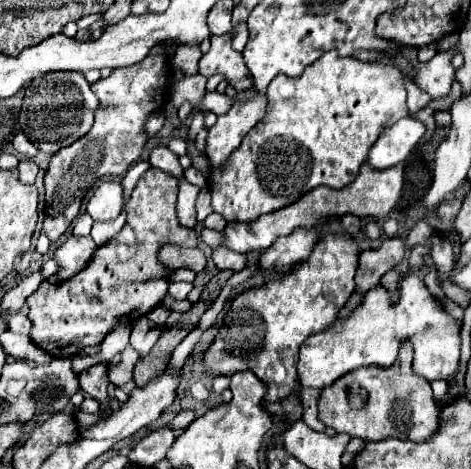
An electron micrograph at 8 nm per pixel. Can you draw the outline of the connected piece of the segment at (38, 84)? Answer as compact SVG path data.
M46 72L46 76L32 80L32 84L26 88L20 110L20 126L40 152L56 154L90 132L96 108L98 98L90 90L90 84L82 72Z

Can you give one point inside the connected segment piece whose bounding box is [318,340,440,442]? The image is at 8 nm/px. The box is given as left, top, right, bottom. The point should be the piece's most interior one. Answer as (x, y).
(398, 404)

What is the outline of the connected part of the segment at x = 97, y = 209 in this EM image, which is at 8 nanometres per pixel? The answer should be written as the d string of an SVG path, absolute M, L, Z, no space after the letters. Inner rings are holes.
M114 181L102 182L86 206L86 212L94 220L102 222L118 218L120 210L122 210L122 186Z

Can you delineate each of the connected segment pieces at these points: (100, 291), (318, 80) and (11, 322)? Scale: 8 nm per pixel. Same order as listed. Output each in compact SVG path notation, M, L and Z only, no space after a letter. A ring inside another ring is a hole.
M148 168L140 178L128 202L128 220L124 228L106 244L102 244L88 266L74 278L50 284L42 282L38 292L30 294L28 318L32 320L32 342L44 348L54 358L78 354L88 346L96 346L120 322L132 324L140 316L156 308L168 292L170 270L156 260L156 250L162 244L178 244L194 248L198 232L186 228L176 218L178 180L160 168Z
M338 52L322 54L320 60L310 64L310 68L298 78L276 76L266 90L266 98L268 106L264 120L246 134L240 148L234 150L232 156L210 176L212 210L222 214L228 222L250 222L260 214L280 210L316 186L344 188L358 176L358 170L366 162L368 150L380 136L382 128L408 116L406 88L398 68L382 62L344 58L338 56Z
M24 314L8 316L6 324L8 324L8 330L14 332L14 334L26 334L26 336L30 334L30 320Z

